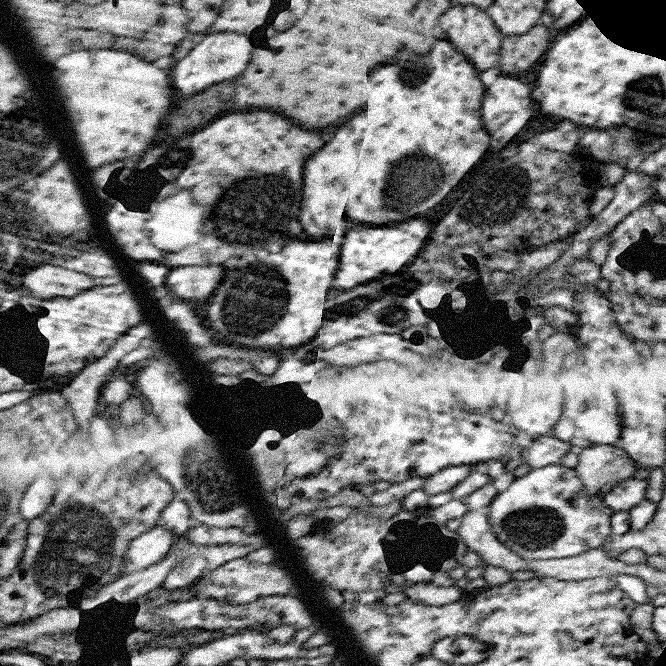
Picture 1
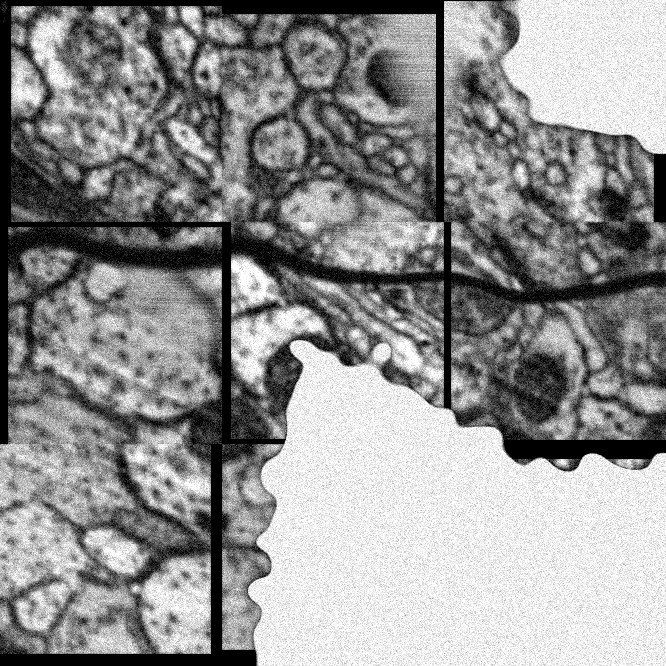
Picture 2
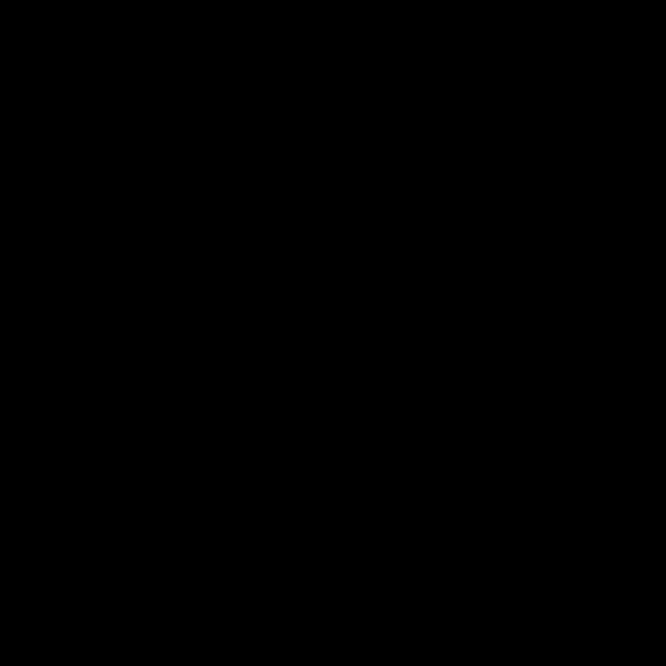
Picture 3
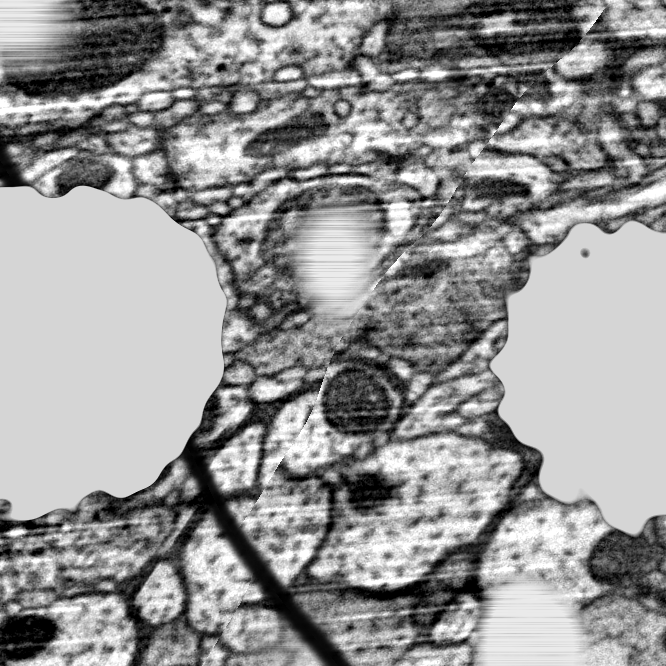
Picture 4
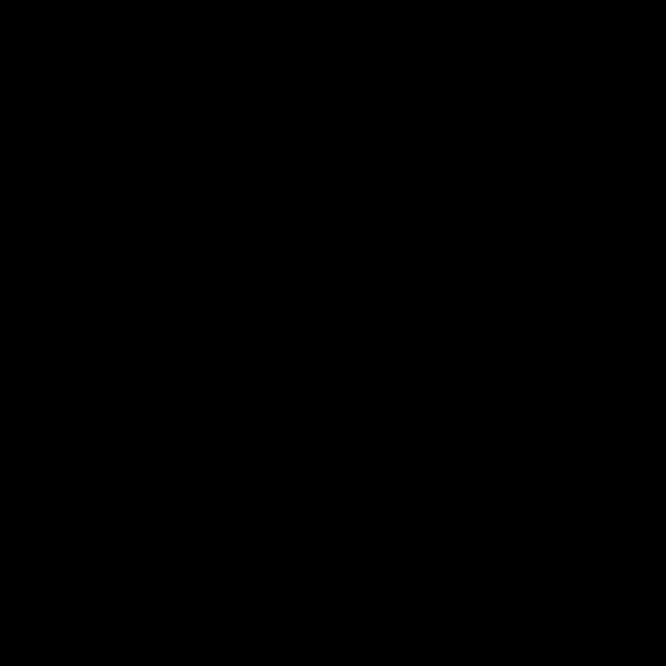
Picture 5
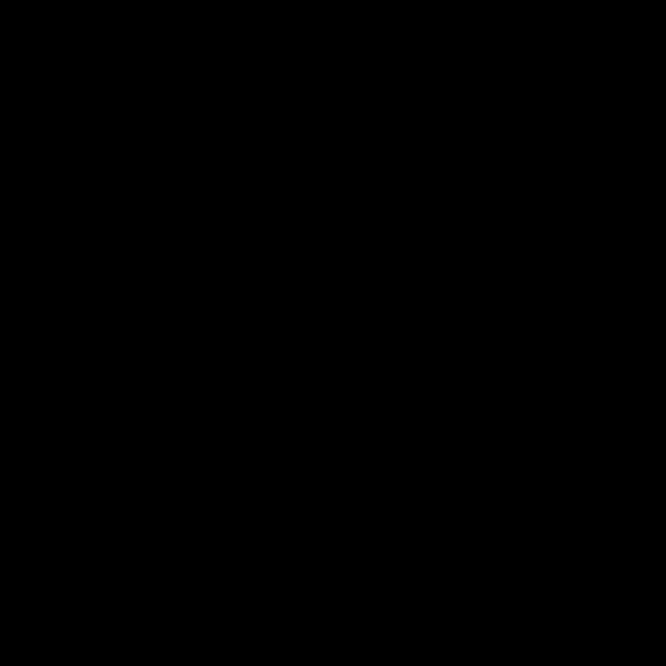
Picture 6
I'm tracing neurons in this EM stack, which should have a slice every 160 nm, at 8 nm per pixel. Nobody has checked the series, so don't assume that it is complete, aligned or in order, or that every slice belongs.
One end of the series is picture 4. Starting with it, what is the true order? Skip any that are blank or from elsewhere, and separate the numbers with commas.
4, 2, 1

